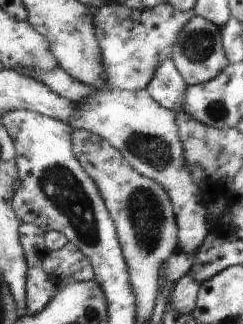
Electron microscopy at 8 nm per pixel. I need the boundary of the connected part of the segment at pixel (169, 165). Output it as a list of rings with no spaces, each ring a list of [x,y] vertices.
[[[96,89],[90,101],[78,105],[78,110],[80,113],[76,114],[76,117],[69,123],[70,127],[86,129],[107,140],[107,143],[117,149],[130,163],[130,166],[139,172],[139,175],[155,180],[165,188],[173,203],[174,214],[177,216],[180,243],[177,251],[196,253],[198,247],[204,242],[203,239],[208,237],[207,217],[205,217],[207,207],[205,207],[205,201],[201,201],[200,187],[186,168],[185,148],[182,146],[178,132],[177,113],[164,108],[146,89],[137,91]]]

